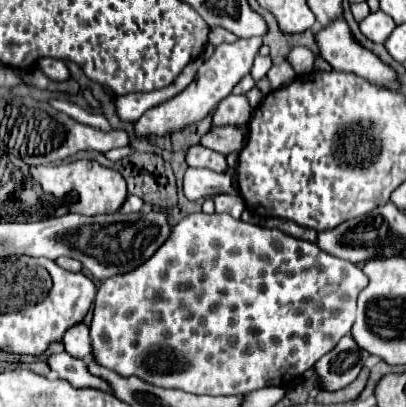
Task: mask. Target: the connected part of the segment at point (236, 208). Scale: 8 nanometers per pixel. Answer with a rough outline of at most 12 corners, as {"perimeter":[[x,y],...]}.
{"perimeter":[[222,196],[212,200],[216,212],[226,212],[240,218],[246,208],[240,196]]}

